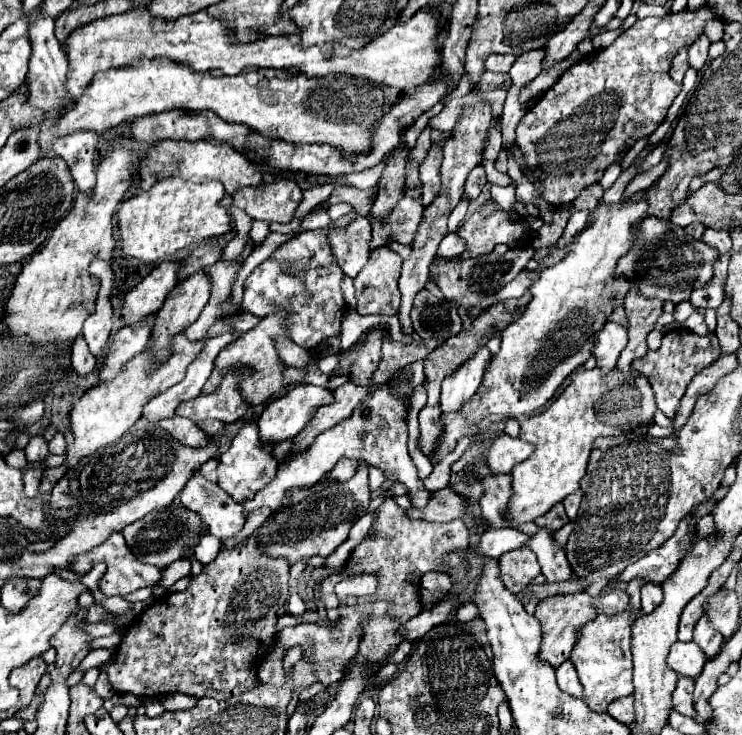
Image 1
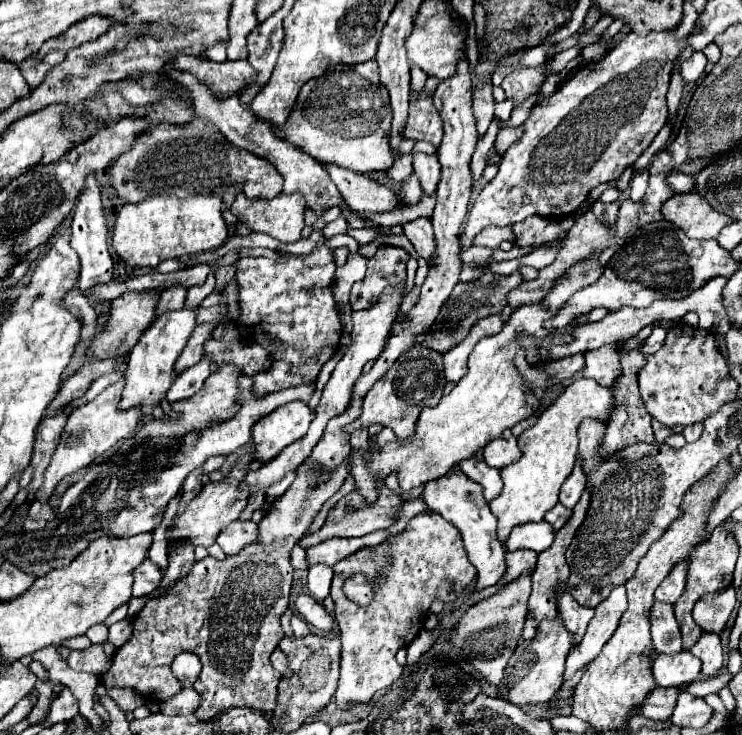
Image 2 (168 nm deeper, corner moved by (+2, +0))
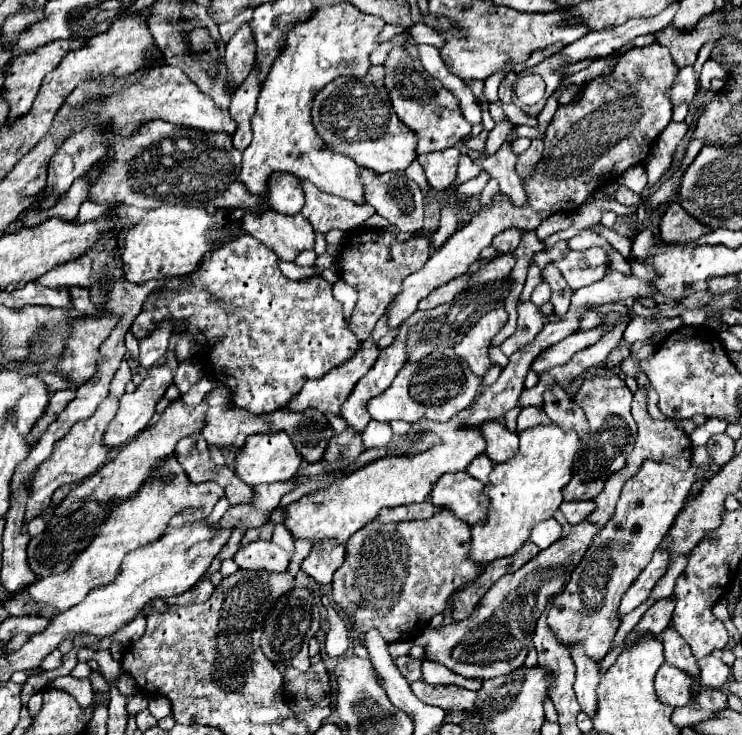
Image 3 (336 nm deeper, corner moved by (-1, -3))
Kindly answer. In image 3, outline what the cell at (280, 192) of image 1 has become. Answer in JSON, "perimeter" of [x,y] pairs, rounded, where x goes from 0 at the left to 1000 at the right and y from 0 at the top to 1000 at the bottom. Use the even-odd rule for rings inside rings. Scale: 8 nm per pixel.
{"perimeter":[[[332,290],[326,309],[334,320],[367,339],[380,355],[396,355],[404,341],[423,336],[423,312],[407,290]]]}

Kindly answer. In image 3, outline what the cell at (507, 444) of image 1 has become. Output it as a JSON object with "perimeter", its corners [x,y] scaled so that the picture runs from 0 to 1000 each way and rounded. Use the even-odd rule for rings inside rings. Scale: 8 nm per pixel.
{"perimeter":[[[652,573],[647,578],[652,597],[658,603],[655,608],[655,619],[666,627],[666,630],[679,630],[687,622],[695,619],[698,611],[698,592],[694,588],[685,586],[679,578],[674,578],[671,573]]]}

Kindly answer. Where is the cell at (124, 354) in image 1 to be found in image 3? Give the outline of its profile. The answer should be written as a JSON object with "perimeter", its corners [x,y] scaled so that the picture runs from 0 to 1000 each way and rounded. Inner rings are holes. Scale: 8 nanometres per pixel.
{"perimeter":[[[84,529],[84,532],[75,532],[70,535],[70,546],[65,548],[65,559],[59,562],[59,567],[54,567],[54,573],[49,573],[49,578],[43,581],[43,589],[38,595],[40,603],[49,603],[54,589],[78,567],[78,562],[100,543],[100,529]]]}

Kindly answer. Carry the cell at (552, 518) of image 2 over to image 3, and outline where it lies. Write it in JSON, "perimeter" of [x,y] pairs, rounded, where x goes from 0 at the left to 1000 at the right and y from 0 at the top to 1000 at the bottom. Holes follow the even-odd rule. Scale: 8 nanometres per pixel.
{"perimeter":[[[760,682],[755,687],[755,695],[760,698],[768,714],[776,714],[776,712],[784,712],[792,703],[792,698],[801,695],[801,684],[798,682],[771,682],[771,684]]]}

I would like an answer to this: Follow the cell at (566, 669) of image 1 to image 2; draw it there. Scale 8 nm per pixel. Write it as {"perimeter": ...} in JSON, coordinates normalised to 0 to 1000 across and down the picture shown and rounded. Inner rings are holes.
{"perimeter":[[[832,797],[818,816],[813,816],[802,827],[802,838],[796,841],[786,871],[767,887],[761,903],[761,925],[767,925],[783,906],[794,903],[813,882],[813,876],[826,865],[832,849],[845,830],[842,797]]]}

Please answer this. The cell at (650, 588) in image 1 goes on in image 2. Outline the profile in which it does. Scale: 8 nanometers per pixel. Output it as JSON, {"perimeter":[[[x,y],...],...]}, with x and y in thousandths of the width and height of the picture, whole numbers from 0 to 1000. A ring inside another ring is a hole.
{"perimeter":[[[883,819],[877,830],[877,865],[885,890],[912,890],[920,887],[918,860],[907,835],[907,824]]]}

